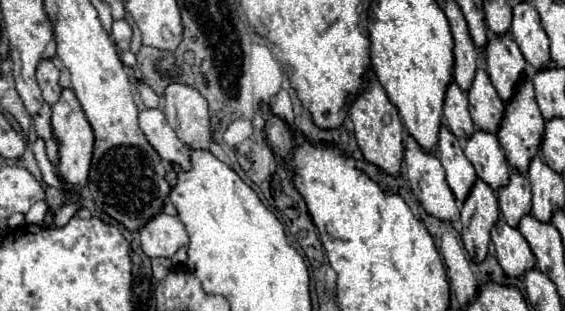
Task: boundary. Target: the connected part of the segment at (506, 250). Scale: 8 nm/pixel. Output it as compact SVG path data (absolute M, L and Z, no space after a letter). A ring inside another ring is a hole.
M503 218L493 226L491 240L495 244L497 260L509 278L519 278L535 268L535 256L527 240L519 234L517 228L507 226Z

